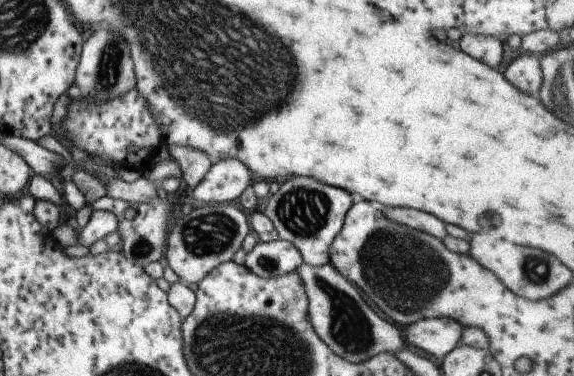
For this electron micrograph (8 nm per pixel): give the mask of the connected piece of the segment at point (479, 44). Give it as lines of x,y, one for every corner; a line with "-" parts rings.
462,35
460,37
460,49
470,55
472,59
476,61
482,61
486,63
488,67
496,69
500,59
502,59
502,45
498,38
494,36
483,36
483,35

